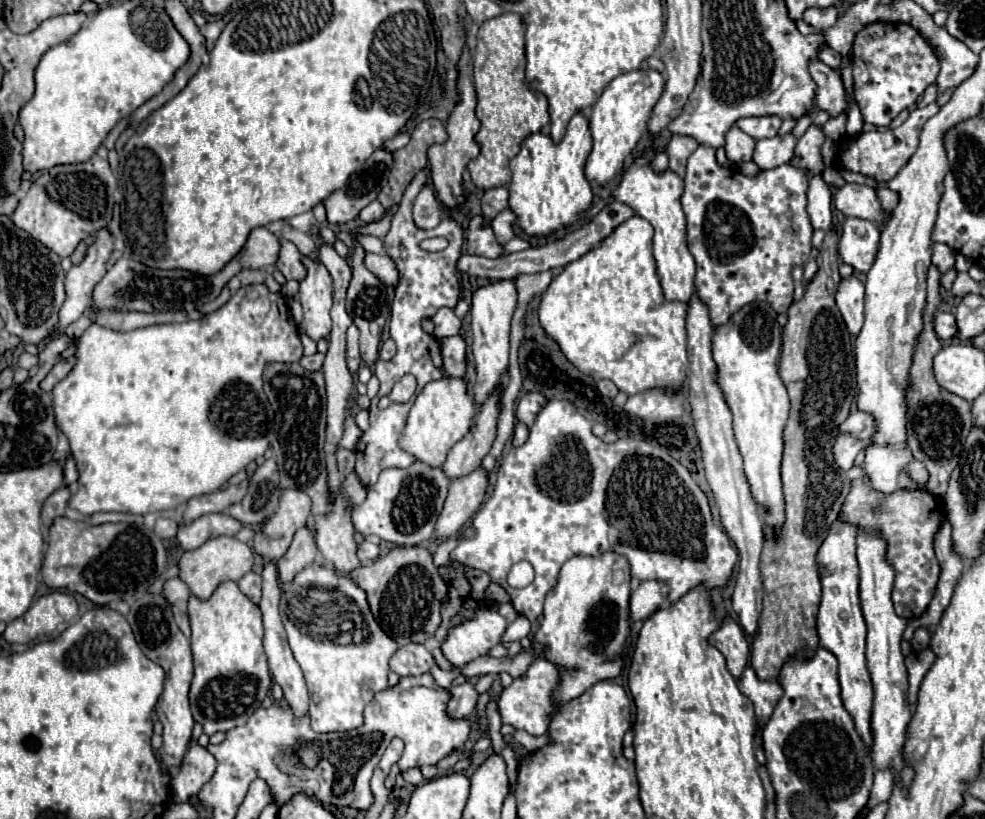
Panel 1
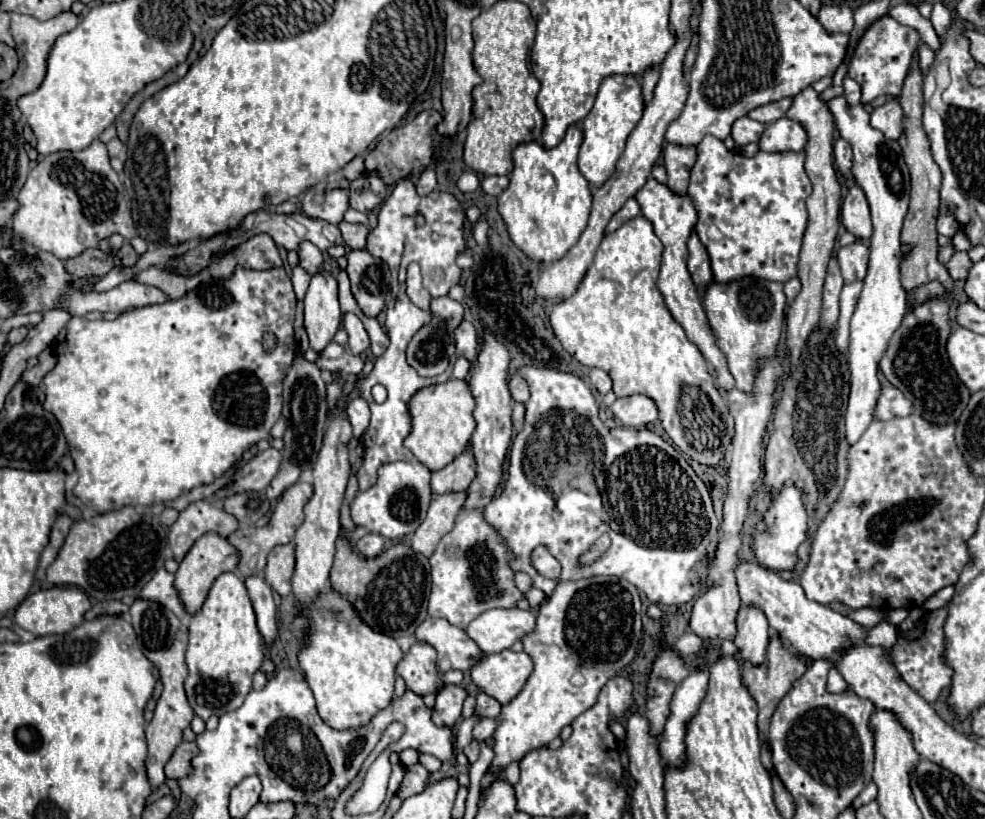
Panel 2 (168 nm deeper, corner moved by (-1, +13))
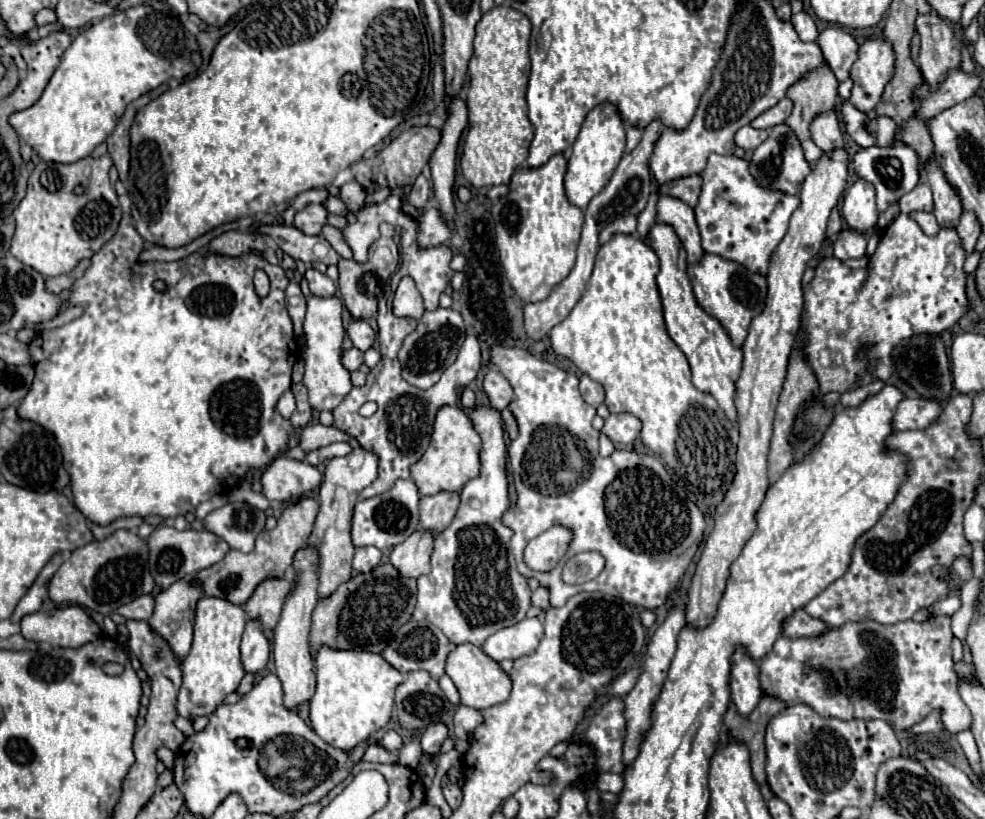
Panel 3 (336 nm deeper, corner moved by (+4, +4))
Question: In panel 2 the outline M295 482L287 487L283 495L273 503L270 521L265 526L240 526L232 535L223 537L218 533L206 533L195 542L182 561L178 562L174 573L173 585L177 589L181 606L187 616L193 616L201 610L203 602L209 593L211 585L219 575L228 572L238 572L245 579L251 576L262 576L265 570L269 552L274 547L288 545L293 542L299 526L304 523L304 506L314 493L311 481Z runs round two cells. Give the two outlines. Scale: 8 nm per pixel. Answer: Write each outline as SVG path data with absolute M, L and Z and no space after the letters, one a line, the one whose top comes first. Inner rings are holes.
M304 480L295 482L294 485L287 487L283 495L273 503L270 521L265 526L240 526L232 535L228 535L229 544L233 545L239 553L236 572L245 579L251 576L262 576L265 570L269 552L274 547L288 545L293 542L294 535L299 526L304 523L304 506L308 503L314 493L311 481L303 483Z
M211 532L202 535L195 542L184 559L178 562L178 568L174 573L173 580L181 606L184 607L188 617L195 615L201 610L211 585L213 585L219 575L236 572L237 562L239 562L239 553L237 553L237 549L233 545L229 544L227 537Z

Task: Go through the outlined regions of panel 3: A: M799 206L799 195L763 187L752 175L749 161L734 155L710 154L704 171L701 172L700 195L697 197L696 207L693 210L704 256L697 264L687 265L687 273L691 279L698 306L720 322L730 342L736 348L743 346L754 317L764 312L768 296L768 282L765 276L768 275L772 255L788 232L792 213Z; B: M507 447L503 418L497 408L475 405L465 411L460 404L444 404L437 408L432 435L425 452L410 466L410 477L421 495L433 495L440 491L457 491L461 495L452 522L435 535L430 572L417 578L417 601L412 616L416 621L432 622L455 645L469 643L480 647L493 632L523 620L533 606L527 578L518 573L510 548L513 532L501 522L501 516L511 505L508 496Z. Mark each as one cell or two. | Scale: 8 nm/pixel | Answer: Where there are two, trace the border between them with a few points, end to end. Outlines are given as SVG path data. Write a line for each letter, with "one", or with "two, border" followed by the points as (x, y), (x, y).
A: two, border (704, 253), (715, 253), (725, 259), (736, 261), (749, 271), (764, 276)
B: two, border (467, 411), (466, 415), (480, 439), (478, 453), (479, 469), (459, 492)

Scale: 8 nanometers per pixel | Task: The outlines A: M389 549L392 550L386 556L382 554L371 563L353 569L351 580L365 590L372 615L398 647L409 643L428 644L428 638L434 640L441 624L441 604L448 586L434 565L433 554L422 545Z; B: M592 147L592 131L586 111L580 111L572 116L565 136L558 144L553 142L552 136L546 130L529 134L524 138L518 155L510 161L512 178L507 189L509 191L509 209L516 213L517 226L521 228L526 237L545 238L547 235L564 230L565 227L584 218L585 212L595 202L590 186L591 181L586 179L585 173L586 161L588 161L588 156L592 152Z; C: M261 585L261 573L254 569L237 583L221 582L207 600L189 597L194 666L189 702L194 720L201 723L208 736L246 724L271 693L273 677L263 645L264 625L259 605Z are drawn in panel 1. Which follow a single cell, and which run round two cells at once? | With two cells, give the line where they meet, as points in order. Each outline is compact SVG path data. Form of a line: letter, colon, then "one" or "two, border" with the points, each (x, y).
A: one
B: one
C: two, border (237, 583), (237, 586), (243, 593), (258, 603)

